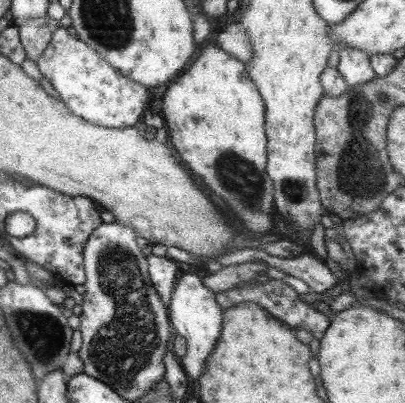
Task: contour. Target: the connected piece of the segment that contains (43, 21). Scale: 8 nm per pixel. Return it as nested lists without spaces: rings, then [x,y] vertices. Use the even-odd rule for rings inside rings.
[[[35,17],[16,20],[21,45],[25,50],[25,58],[36,61],[50,42],[53,31],[57,28],[57,21],[47,17]]]

